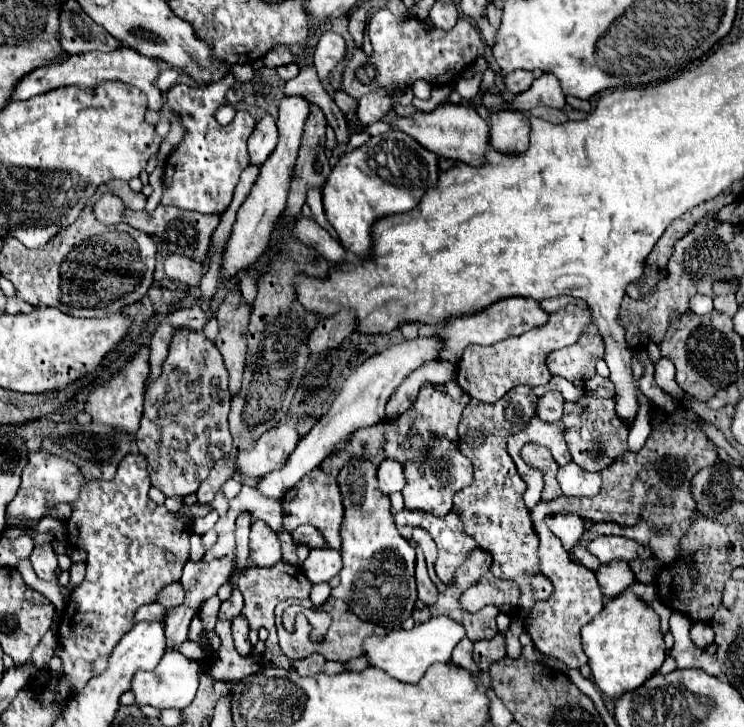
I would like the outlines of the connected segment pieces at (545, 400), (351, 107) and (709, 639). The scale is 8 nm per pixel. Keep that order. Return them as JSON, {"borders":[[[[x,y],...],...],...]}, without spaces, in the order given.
{"borders":[[[[553,391],[553,393],[547,393],[539,399],[539,405],[537,405],[537,415],[541,421],[547,421],[547,423],[555,423],[561,419],[561,413],[563,413],[563,403],[565,399],[561,397],[561,393]]],[[[337,91],[335,93],[335,103],[337,103],[337,107],[343,113],[355,113],[357,111],[357,105],[359,105],[359,101],[355,97],[351,97],[351,95],[343,93],[343,91]]],[[[693,623],[691,625],[691,639],[697,647],[707,647],[713,643],[715,633],[713,633],[709,623]]]]}

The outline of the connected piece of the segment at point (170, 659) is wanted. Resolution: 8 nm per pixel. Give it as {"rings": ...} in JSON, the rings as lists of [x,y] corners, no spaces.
{"rings":[[[167,651],[153,671],[139,671],[131,679],[131,691],[137,705],[153,705],[157,709],[185,709],[195,699],[199,685],[199,665],[181,655],[179,651]]]}

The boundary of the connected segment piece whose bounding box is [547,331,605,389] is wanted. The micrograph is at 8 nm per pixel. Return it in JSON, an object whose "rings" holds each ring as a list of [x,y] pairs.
{"rings":[[[583,333],[579,343],[553,351],[547,357],[547,367],[553,375],[565,377],[571,383],[579,383],[575,387],[585,389],[585,381],[595,377],[595,363],[599,359],[603,359],[605,353],[605,345],[603,345],[603,337],[599,333]]]}

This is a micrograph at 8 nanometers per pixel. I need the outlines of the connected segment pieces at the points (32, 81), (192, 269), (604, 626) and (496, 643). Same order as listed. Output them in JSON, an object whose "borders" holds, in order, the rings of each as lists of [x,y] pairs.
{"borders":[[[[119,47],[115,51],[103,53],[103,51],[87,51],[87,53],[79,53],[79,55],[65,55],[63,61],[55,61],[51,65],[43,65],[31,73],[27,73],[15,87],[11,93],[11,101],[23,101],[23,99],[31,99],[35,95],[43,95],[51,89],[59,89],[59,87],[81,87],[81,89],[95,89],[97,85],[105,83],[105,81],[121,81],[127,85],[133,85],[137,89],[141,89],[147,99],[149,99],[149,109],[151,111],[161,111],[163,107],[163,99],[161,99],[161,91],[155,87],[155,79],[159,77],[161,69],[159,69],[159,61],[145,57],[141,53],[137,53],[135,49],[129,47]]],[[[169,255],[165,259],[165,273],[173,281],[181,281],[189,287],[199,287],[203,277],[203,263],[183,255]]],[[[633,593],[609,599],[603,611],[581,629],[583,651],[589,657],[589,669],[603,695],[617,699],[623,693],[639,689],[647,677],[663,665],[667,649],[659,631],[659,617]]],[[[497,633],[493,639],[483,639],[474,643],[473,659],[481,671],[489,671],[495,661],[505,657],[505,635]]]]}

